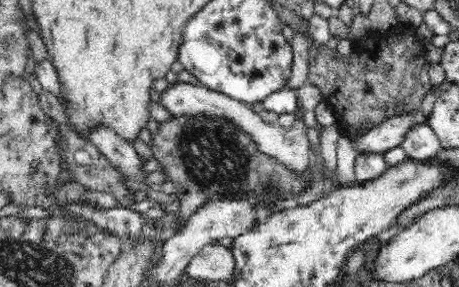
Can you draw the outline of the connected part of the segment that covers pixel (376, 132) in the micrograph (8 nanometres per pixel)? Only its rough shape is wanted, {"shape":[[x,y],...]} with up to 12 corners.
{"shape":[[421,109],[393,116],[354,136],[358,154],[384,154],[399,147],[414,122],[427,122]]}

